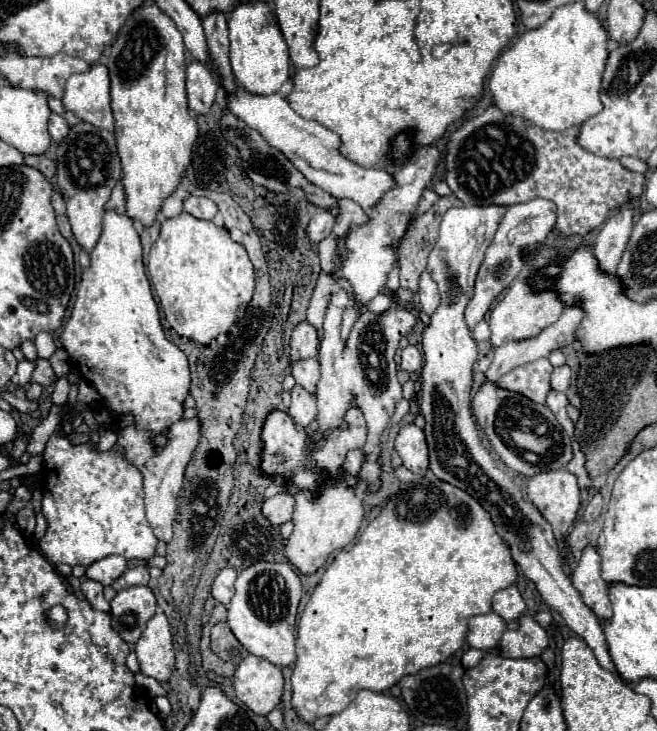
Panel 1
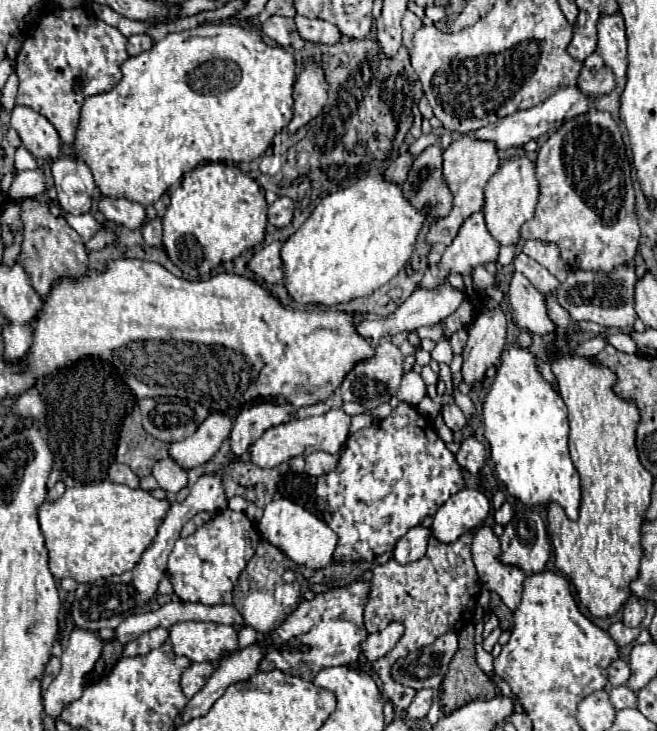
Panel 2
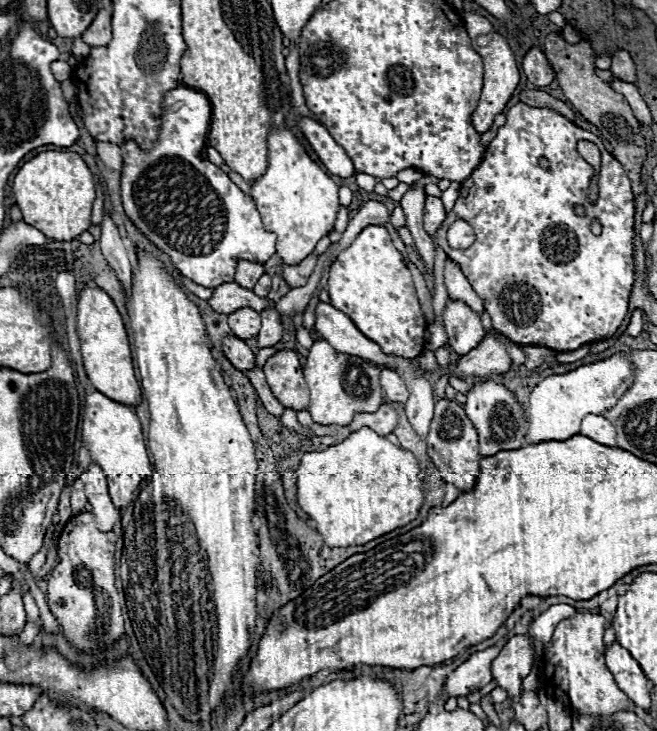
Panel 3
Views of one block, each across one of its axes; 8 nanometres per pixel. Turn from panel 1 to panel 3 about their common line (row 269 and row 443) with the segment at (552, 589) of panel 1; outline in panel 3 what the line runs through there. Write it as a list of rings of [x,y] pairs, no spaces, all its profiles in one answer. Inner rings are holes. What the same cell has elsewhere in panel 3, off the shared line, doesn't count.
[[[438,400],[436,402],[436,410],[434,410],[434,418],[430,424],[430,432],[426,438],[428,444],[428,454],[432,458],[432,464],[438,468],[440,476],[454,484],[456,488],[468,492],[470,488],[474,488],[476,480],[478,480],[478,434],[472,426],[472,422],[468,420],[468,416],[464,414],[464,408],[454,402],[454,400]]]

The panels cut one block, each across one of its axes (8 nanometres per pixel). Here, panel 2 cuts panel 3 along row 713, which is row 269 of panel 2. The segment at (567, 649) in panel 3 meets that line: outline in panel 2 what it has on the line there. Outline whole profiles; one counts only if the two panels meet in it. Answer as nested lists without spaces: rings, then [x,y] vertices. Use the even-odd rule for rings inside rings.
[[[590,110],[574,120],[568,120],[550,134],[550,138],[538,148],[536,176],[540,182],[540,198],[536,206],[536,216],[528,220],[520,236],[522,240],[540,240],[556,244],[562,260],[574,270],[594,270],[612,272],[622,264],[630,264],[638,250],[640,230],[634,216],[634,188],[630,180],[630,162],[626,158],[626,148],[618,124],[608,112]]]

